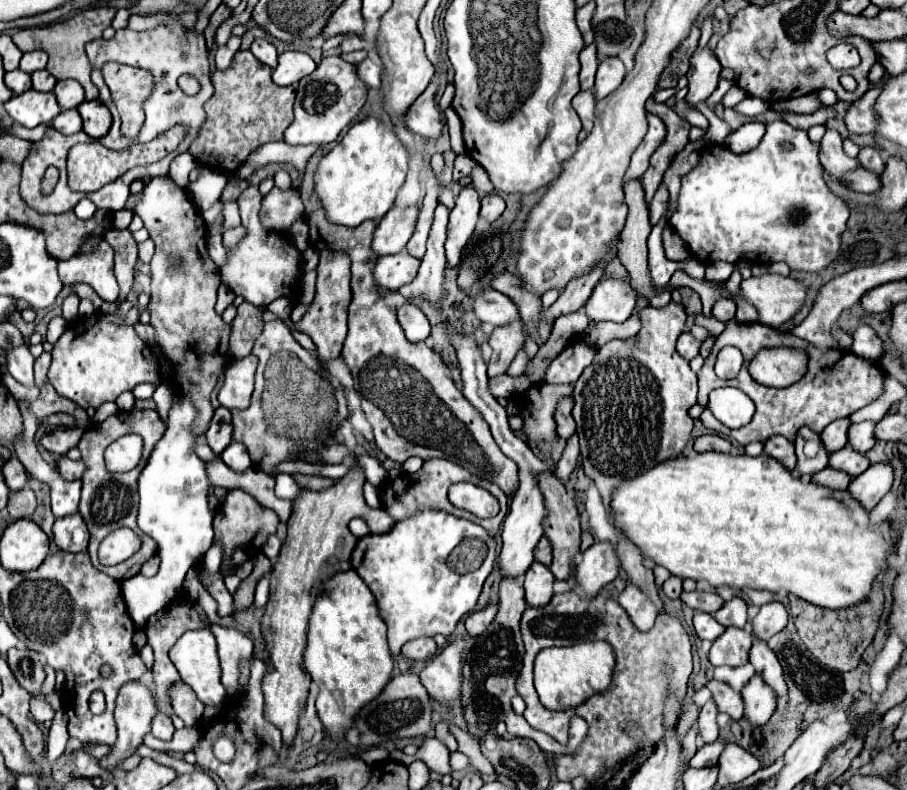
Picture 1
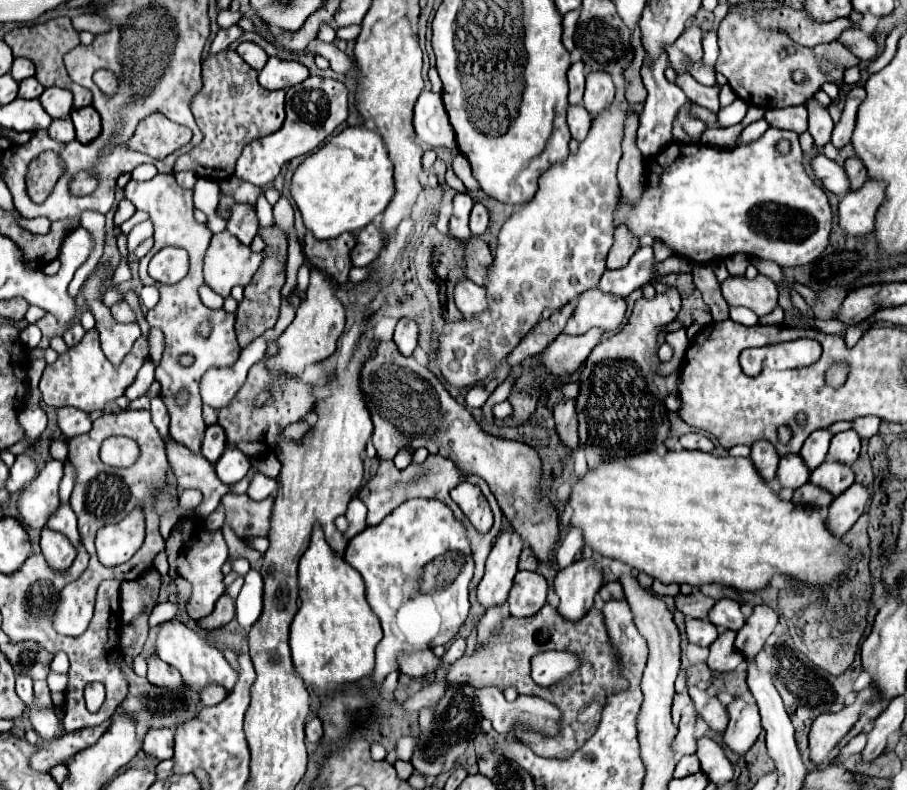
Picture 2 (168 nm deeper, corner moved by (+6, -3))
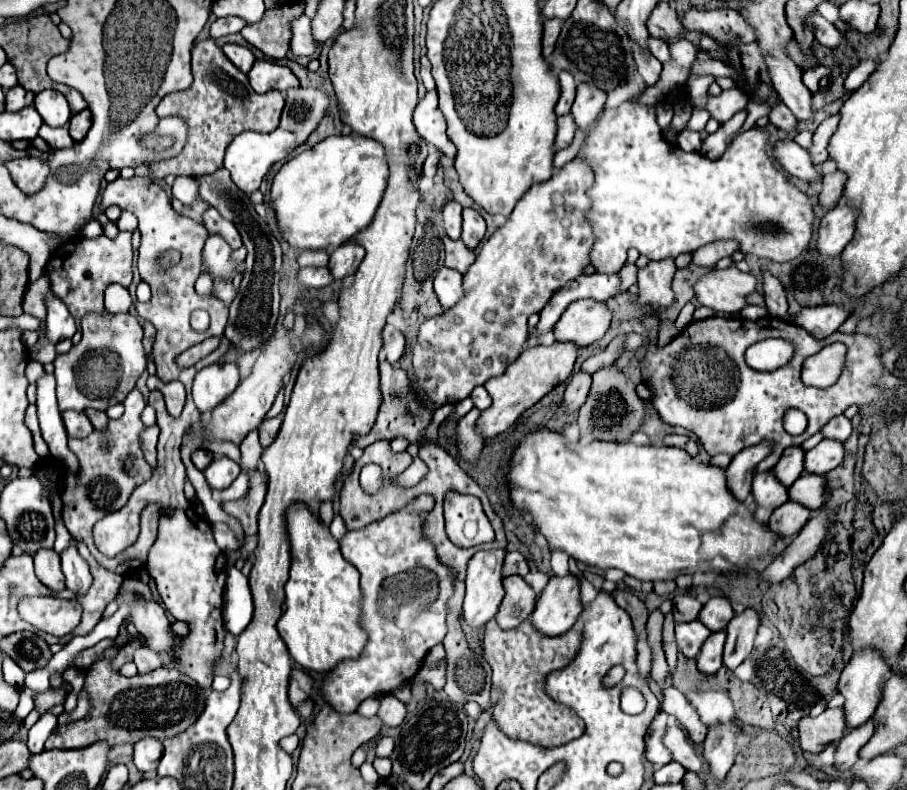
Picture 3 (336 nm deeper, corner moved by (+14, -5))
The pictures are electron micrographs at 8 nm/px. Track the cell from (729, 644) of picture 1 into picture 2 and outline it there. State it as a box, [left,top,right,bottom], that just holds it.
[707,629,743,673]

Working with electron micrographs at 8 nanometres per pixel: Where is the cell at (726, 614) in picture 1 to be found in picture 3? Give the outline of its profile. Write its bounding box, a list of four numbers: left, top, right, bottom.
[699,597,735,631]

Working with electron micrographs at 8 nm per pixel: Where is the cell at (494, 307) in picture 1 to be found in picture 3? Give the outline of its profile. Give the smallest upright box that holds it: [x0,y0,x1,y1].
[435,267,465,309]

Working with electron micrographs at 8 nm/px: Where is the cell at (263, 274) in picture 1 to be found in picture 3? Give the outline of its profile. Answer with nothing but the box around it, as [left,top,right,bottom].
[203,235,243,281]

